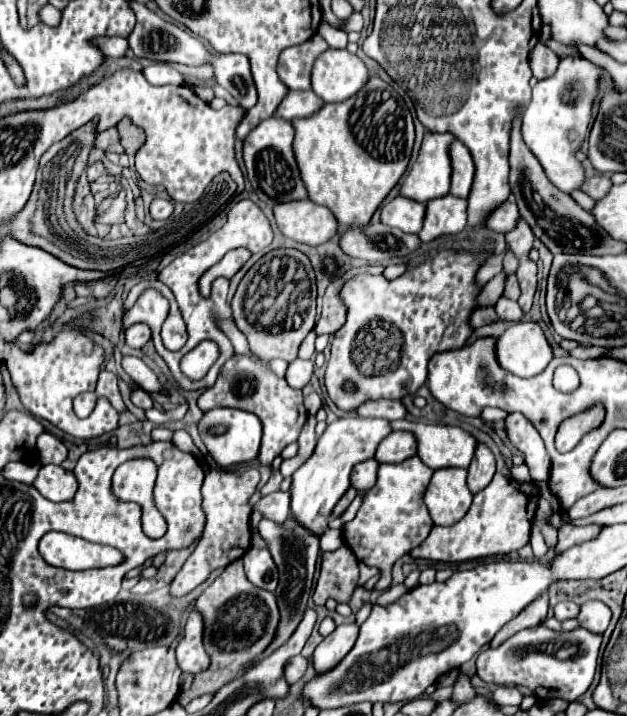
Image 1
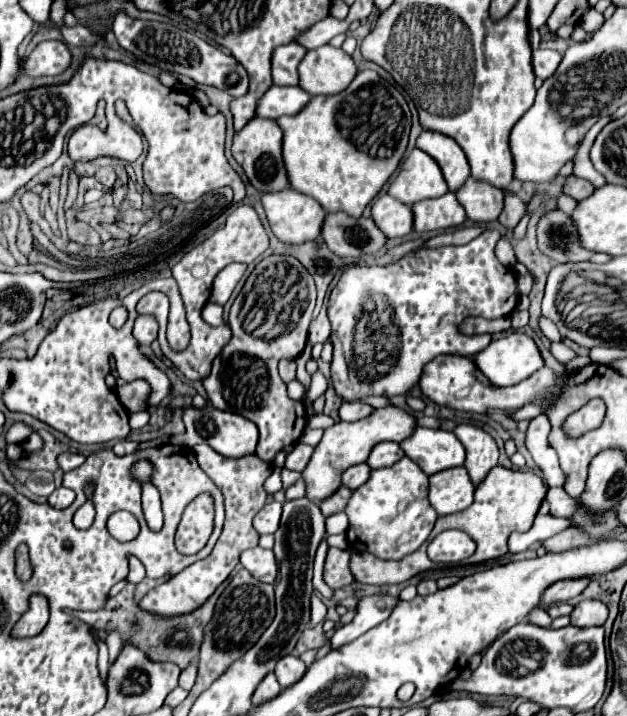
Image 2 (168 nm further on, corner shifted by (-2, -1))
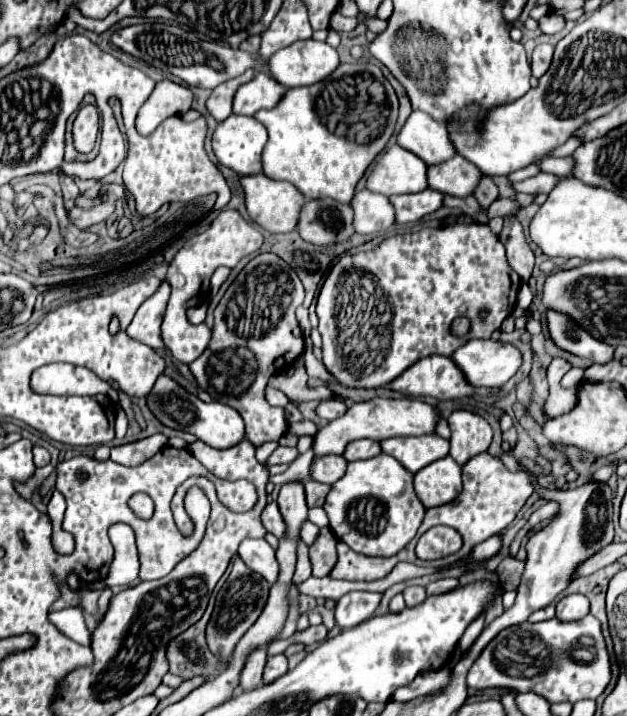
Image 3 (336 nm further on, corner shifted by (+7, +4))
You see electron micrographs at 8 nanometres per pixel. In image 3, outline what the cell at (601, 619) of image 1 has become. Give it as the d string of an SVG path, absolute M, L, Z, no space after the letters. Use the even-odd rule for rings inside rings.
M580 593L568 595L556 605L556 617L560 621L576 621L586 617L588 613L590 613L590 601Z

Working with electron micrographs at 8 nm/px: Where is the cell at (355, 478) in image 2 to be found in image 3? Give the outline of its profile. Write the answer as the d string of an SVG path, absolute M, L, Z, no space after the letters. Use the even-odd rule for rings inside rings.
M338 455L318 457L312 463L312 479L332 485L344 475L346 467L348 467L348 461L344 457L338 457Z

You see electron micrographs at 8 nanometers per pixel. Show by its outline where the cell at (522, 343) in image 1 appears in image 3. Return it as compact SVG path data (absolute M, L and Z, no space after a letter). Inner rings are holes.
M472 339L458 347L452 359L476 387L500 387L510 381L522 365L520 349L502 339Z

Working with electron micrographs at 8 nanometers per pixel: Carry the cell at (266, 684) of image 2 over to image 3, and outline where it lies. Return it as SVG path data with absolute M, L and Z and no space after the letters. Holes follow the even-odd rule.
M258 649L258 651L252 651L246 659L246 665L242 669L242 675L240 675L240 687L246 691L246 689L256 689L258 685L262 685L262 671L264 671L264 665L266 665L266 649Z

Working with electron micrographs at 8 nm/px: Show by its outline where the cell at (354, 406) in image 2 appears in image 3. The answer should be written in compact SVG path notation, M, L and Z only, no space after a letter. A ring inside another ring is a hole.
M328 399L328 401L322 401L322 403L318 405L316 413L318 413L320 417L332 421L332 419L342 417L342 415L346 413L346 409L348 409L348 407L346 407L344 401L340 401L340 399Z

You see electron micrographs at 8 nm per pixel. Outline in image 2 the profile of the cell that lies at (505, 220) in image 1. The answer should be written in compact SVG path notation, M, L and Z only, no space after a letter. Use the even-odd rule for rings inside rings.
M473 176L465 180L465 184L455 192L457 200L467 212L467 218L475 222L489 222L495 220L503 210L503 190L479 182Z

